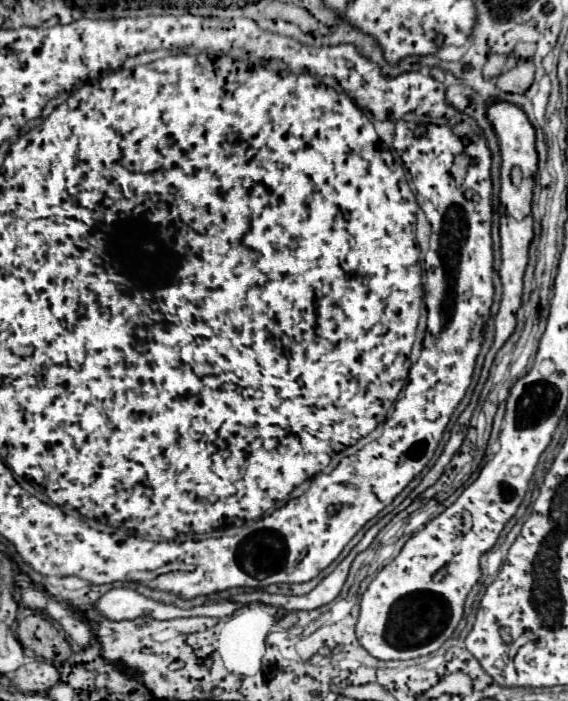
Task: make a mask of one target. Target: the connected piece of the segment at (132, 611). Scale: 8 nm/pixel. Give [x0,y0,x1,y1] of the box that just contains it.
[95,588,193,620]

